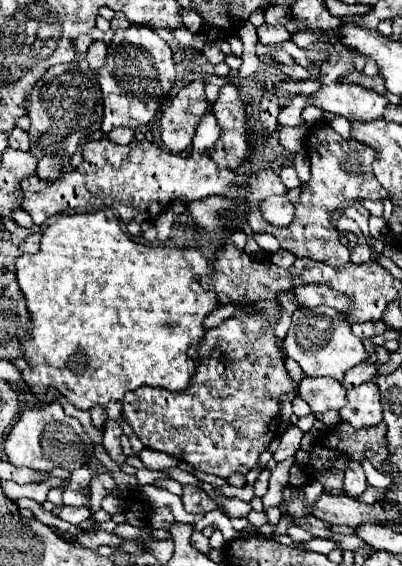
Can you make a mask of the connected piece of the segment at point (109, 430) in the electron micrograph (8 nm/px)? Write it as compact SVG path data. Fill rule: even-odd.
M122 417L118 419L108 419L104 425L104 449L110 455L110 459L114 463L126 463L126 455L122 451L120 445L120 437L122 437Z

